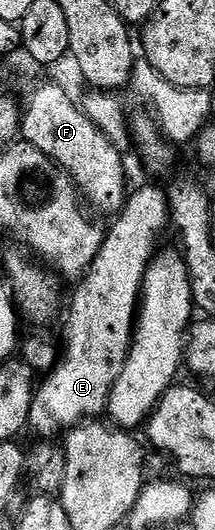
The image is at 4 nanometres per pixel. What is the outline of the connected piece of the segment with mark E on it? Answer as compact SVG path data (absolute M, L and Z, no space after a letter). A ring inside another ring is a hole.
M143 187L140 191L132 190L128 194L123 210L114 216L115 224L106 228L103 244L91 268L78 280L75 296L71 299L71 312L67 315L67 336L61 339L61 354L54 367L46 372L47 379L38 384L31 402L30 430L39 434L43 441L51 441L55 434L66 433L80 423L99 417L107 410L113 385L125 365L131 352L131 336L135 334L135 320L139 306L139 293L143 289L143 278L147 266L157 254L159 238L163 230L169 227L169 204L167 191L159 187Z

